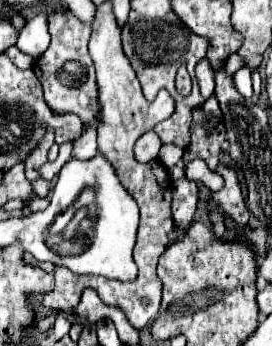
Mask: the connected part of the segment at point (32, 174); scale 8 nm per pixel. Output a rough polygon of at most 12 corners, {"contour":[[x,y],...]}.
{"contour":[[52,132],[24,162],[30,182],[42,178],[40,168],[48,162],[48,150],[54,144]]}

